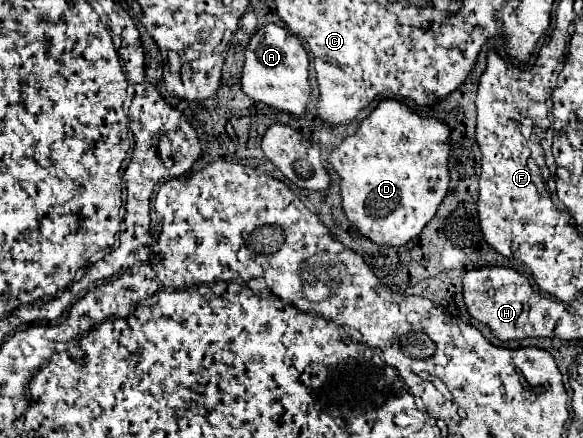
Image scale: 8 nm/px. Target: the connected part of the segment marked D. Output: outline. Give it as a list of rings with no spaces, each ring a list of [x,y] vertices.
[[[382,100],[372,114],[362,120],[358,132],[346,138],[328,158],[330,166],[340,176],[340,198],[348,222],[374,244],[402,246],[416,238],[422,228],[434,218],[440,202],[448,192],[448,144],[450,128],[436,118],[422,118],[408,110],[398,100]]]

